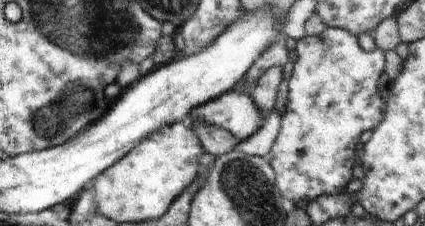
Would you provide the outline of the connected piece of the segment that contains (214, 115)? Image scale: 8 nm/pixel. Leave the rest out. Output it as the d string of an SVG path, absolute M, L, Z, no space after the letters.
M231 91L197 106L190 111L189 118L199 124L228 130L239 141L253 136L264 121L253 98Z

